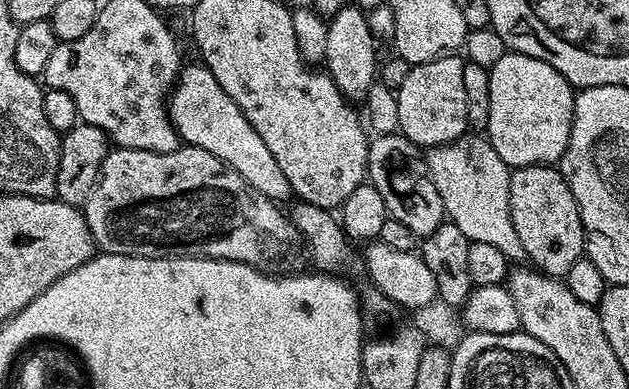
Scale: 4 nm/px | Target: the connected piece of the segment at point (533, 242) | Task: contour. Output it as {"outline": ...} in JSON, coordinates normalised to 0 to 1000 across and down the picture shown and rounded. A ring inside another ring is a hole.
{"outline":[[[881,424],[814,434],[809,535],[831,650],[839,666],[844,661],[843,681],[874,715],[900,717],[905,689],[928,661],[930,614],[917,514],[911,514],[911,494],[893,445]]]}

